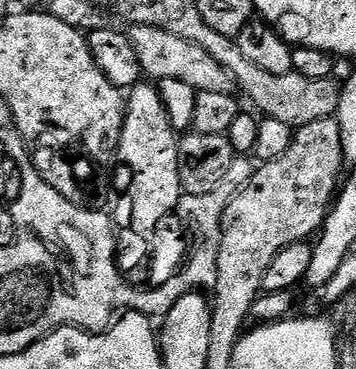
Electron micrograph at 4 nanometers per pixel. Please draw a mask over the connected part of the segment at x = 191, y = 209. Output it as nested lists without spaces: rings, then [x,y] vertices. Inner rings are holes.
[[[236,156],[230,163],[228,172],[221,177],[220,184],[217,185],[209,194],[188,195],[184,194],[179,199],[177,214],[186,224],[188,234],[190,235],[190,251],[186,261],[175,276],[171,277],[163,286],[144,287],[145,289],[133,288],[131,291],[132,310],[137,310],[148,317],[162,319],[170,315],[171,307],[181,299],[181,297],[192,294],[195,290],[207,287],[213,289],[217,281],[217,253],[220,252],[220,225],[223,222],[224,210],[227,208],[229,201],[246,185],[252,177],[254,164],[246,156]],[[171,291],[171,295],[165,301]]]

